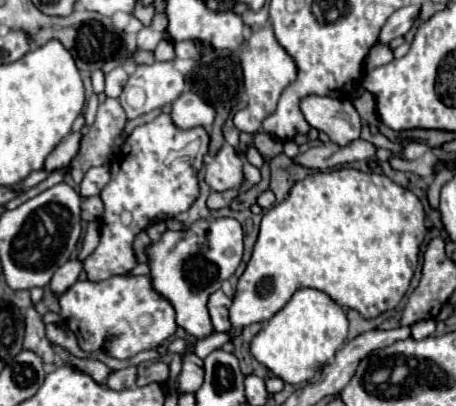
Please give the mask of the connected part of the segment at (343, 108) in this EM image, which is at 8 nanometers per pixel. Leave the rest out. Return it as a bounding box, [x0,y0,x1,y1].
[301,95,361,147]

